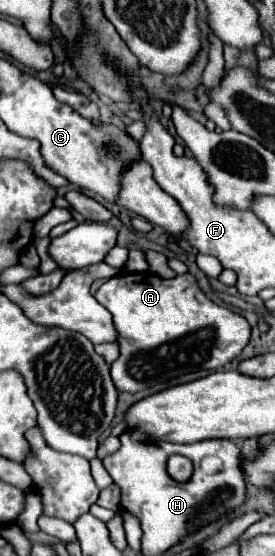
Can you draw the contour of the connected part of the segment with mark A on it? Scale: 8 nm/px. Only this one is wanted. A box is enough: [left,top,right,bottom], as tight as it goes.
[94,273,250,391]

